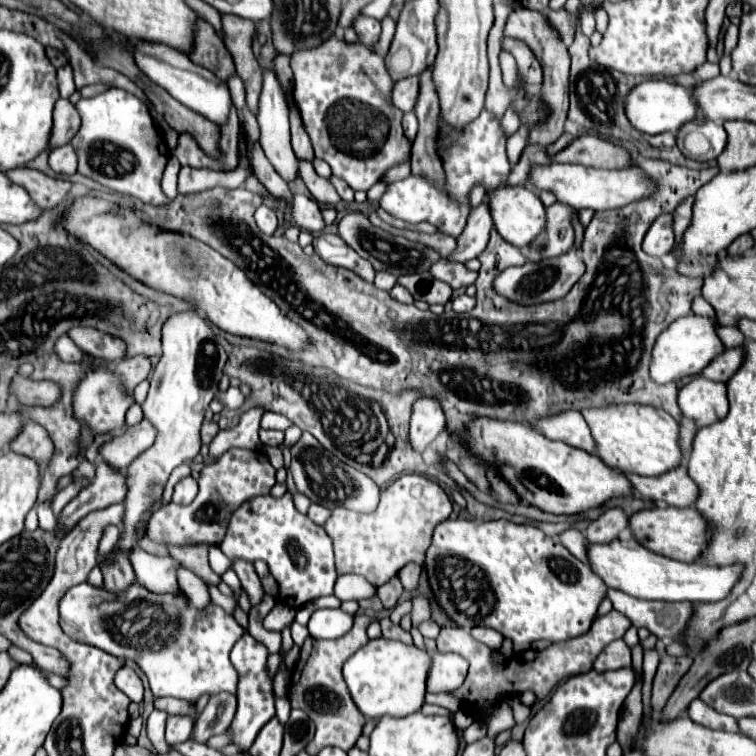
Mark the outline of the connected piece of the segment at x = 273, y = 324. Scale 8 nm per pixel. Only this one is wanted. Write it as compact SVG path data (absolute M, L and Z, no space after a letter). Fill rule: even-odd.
M77 197L75 205L63 217L63 225L71 235L89 243L145 285L183 299L195 297L199 309L207 313L211 323L227 333L267 341L293 353L299 353L309 345L305 329L283 315L275 301L259 291L259 287L255 287L235 263L199 239L161 231L141 221L135 211L95 197Z

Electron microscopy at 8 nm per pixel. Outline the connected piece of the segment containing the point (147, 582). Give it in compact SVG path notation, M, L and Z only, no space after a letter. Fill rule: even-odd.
M141 547L131 549L129 555L139 585L155 591L155 593L179 593L175 567L177 561L171 557L155 557L143 551Z

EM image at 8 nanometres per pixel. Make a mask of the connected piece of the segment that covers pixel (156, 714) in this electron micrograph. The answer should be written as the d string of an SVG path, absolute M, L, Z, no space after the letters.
M154 709L146 723L148 738L159 753L170 750L169 746L165 745L165 726L168 716L166 712Z

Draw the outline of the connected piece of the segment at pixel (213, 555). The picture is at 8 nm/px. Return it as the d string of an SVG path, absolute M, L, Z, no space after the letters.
M211 547L211 553L209 553L209 565L213 567L213 571L215 571L217 575L223 575L223 573L231 567L231 563L227 561L227 557L221 553L219 547Z

